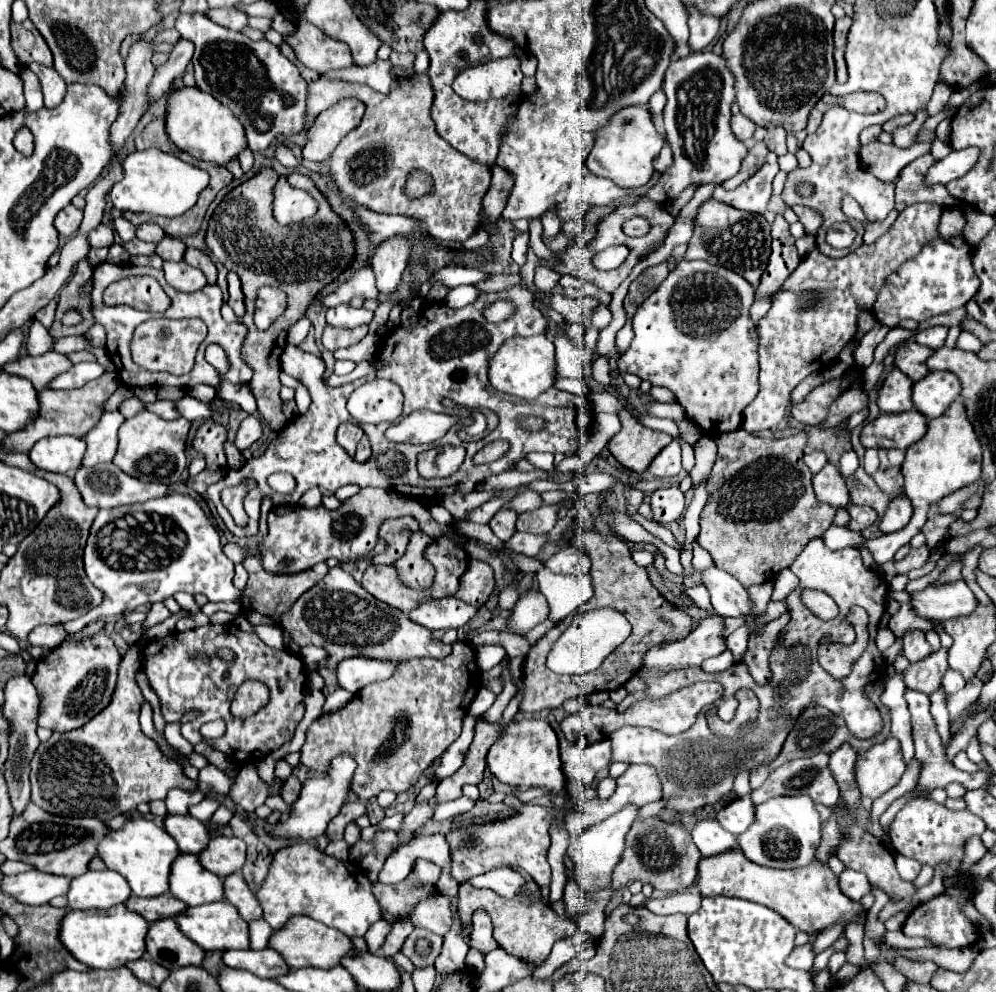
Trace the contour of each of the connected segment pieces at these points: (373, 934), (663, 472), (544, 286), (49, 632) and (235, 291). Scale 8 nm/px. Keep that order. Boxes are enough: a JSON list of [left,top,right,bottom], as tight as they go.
[[364,919,392,951],[648,437,682,477],[534,265,560,291],[32,625,66,647],[228,273,244,315]]

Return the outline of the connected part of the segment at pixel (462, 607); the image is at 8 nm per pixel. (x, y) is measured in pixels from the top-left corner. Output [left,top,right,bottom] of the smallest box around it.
[410,597,476,629]

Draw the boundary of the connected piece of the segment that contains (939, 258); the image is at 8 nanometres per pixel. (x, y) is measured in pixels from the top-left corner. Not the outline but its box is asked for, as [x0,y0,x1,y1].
[872,237,980,327]

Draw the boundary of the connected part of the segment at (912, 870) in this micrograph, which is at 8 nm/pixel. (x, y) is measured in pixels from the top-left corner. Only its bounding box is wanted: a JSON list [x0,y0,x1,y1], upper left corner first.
[896,855,920,877]

